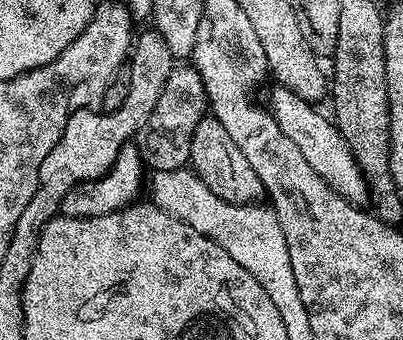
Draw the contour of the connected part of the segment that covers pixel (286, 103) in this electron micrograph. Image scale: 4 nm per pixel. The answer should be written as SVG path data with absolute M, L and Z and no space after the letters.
M274 84L272 88L267 108L273 114L275 123L279 123L279 129L283 131L283 135L287 135L291 143L295 143L299 151L303 151L303 156L307 159L307 163L311 163L315 175L319 175L319 179L327 182L336 193L346 197L352 205L368 206L371 201L369 184L366 183L351 147L343 139L336 124L326 114L325 118L310 102L299 99L287 87Z

